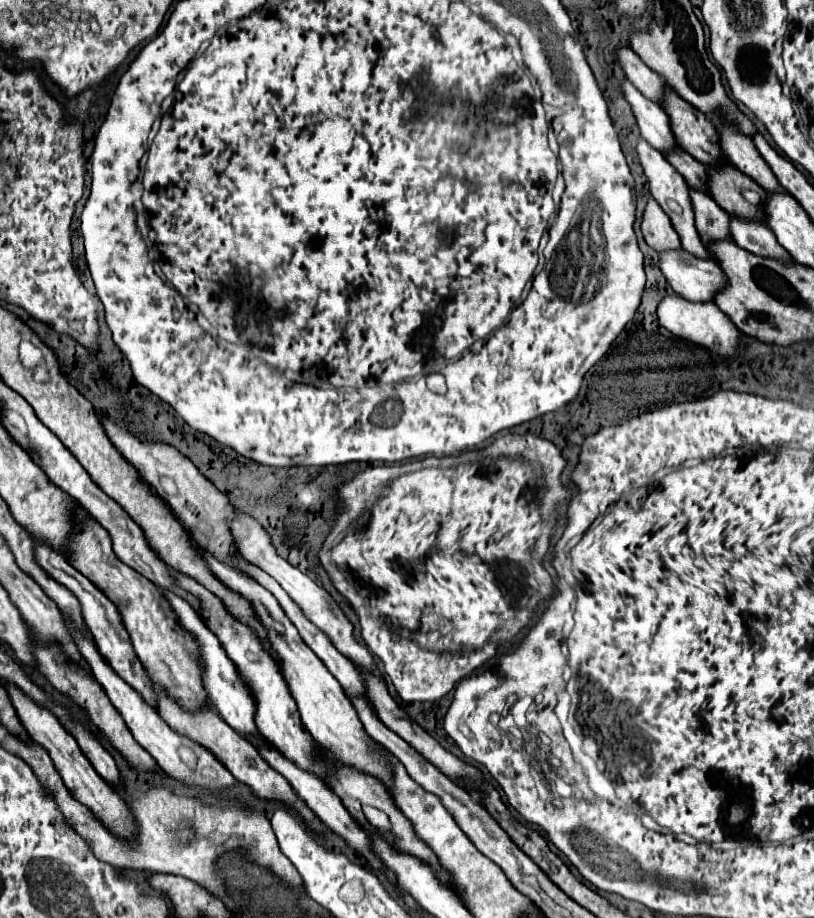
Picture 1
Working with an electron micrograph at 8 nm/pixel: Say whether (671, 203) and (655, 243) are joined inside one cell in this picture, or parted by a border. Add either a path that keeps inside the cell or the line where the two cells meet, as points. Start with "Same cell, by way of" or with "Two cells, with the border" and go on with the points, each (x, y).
Two cells, with the border (651, 196), (656, 199), (658, 205), (662, 207), (664, 213), (670, 218), (676, 233), (679, 235), (681, 248)

